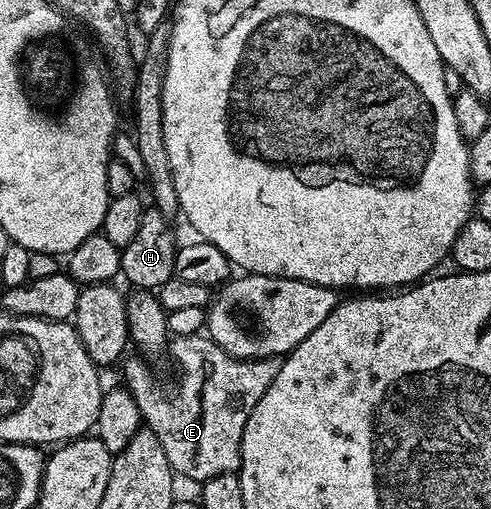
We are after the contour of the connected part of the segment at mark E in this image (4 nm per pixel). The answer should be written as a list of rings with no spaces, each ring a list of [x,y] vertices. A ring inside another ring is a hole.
[[[203,333],[174,336],[170,351],[179,370],[179,380],[171,388],[159,383],[145,360],[130,357],[121,363],[122,386],[137,401],[143,423],[157,433],[157,441],[161,441],[176,476],[202,481],[226,471],[238,472],[245,421],[249,421],[249,413],[253,413],[265,389],[273,385],[280,360],[234,359]]]

